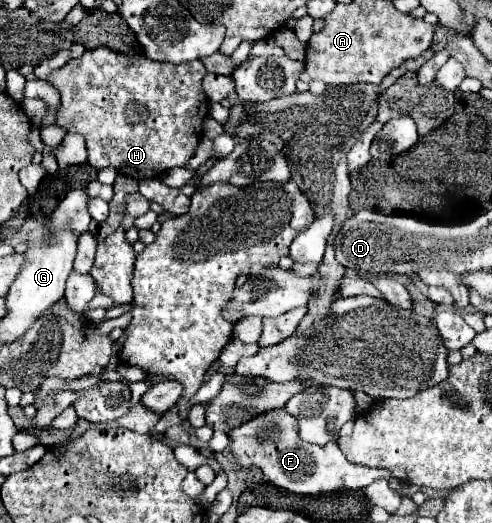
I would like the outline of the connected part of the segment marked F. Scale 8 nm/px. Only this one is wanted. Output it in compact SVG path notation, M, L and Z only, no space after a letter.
M284 410L260 414L250 422L244 422L236 430L228 432L228 436L232 444L232 454L242 468L258 466L276 488L294 494L318 496L340 490L360 490L366 488L372 480L386 478L386 470L374 470L348 462L336 442L330 442L330 446L322 448L300 440L296 434L296 420Z

